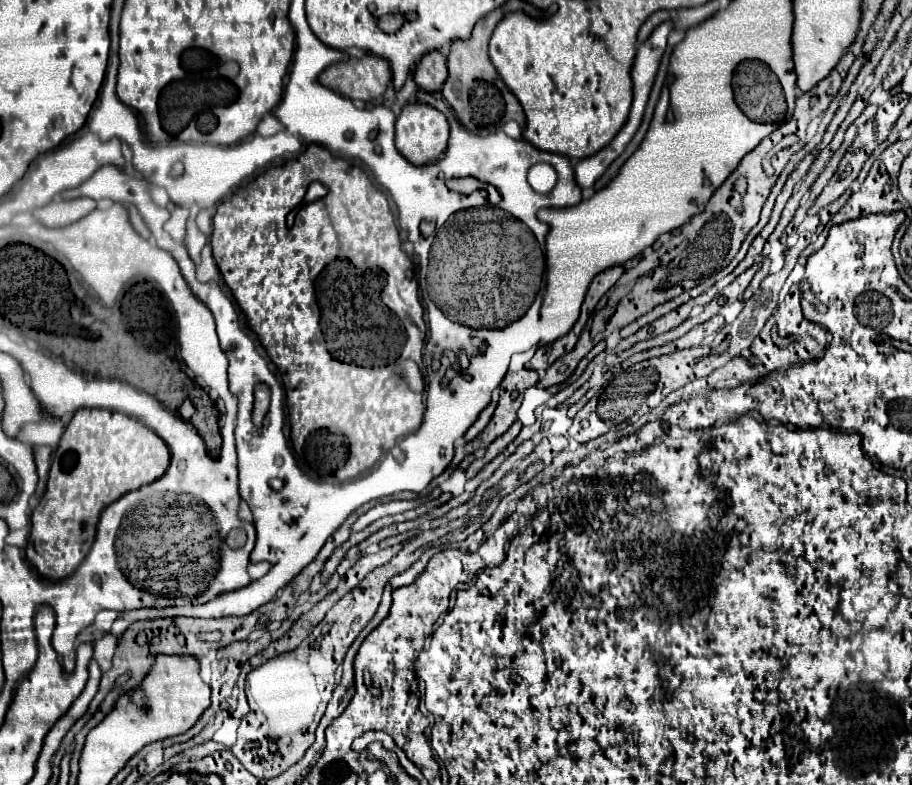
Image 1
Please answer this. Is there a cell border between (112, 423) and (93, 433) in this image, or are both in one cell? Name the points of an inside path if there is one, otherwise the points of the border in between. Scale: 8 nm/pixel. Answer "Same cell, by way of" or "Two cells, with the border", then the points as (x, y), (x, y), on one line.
Same cell, by way of (100, 435)

